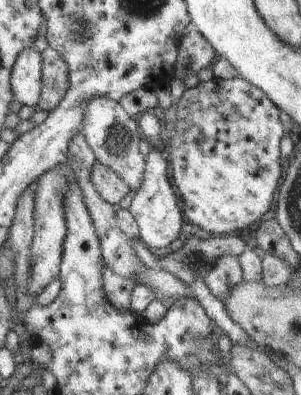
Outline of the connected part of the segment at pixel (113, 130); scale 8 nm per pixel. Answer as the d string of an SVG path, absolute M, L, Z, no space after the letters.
M101 94L90 100L85 109L83 131L85 140L94 152L98 162L107 165L128 185L130 191L138 191L143 182L145 160L138 149L142 133L136 118L133 118L120 102L115 102L109 94Z

